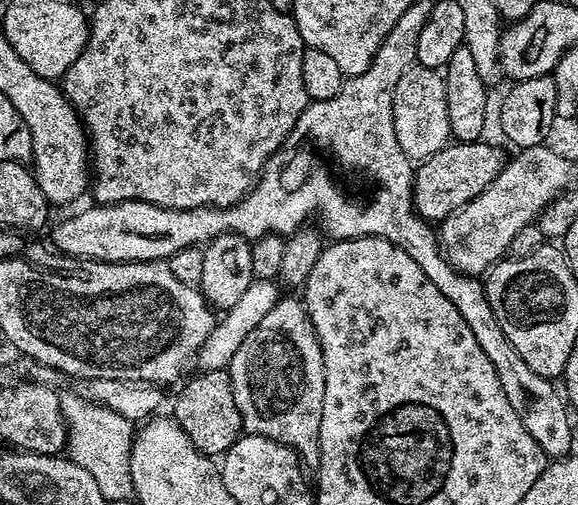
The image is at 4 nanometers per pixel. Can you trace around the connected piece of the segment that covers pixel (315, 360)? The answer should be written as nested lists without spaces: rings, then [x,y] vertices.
[[[279,299],[260,326],[240,342],[240,350],[232,354],[229,366],[232,382],[232,398],[236,398],[236,410],[240,410],[243,433],[251,436],[271,436],[297,452],[298,459],[307,469],[317,469],[320,458],[320,414],[324,414],[324,354],[316,330],[306,313],[301,299]]]

